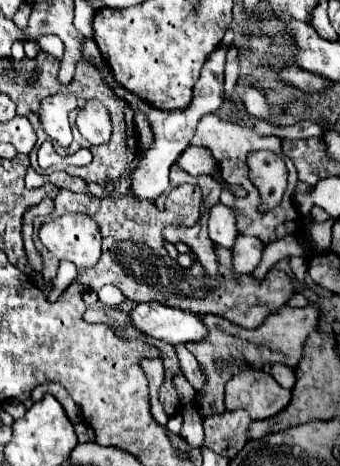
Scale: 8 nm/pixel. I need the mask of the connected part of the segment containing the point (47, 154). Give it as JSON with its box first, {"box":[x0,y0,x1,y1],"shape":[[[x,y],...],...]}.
{"box":[39,140,58,169],"shape":[[[47,140],[47,142],[43,142],[41,144],[41,148],[39,148],[39,166],[43,169],[49,168],[57,163],[58,155],[55,150],[53,150],[53,144]]]}

